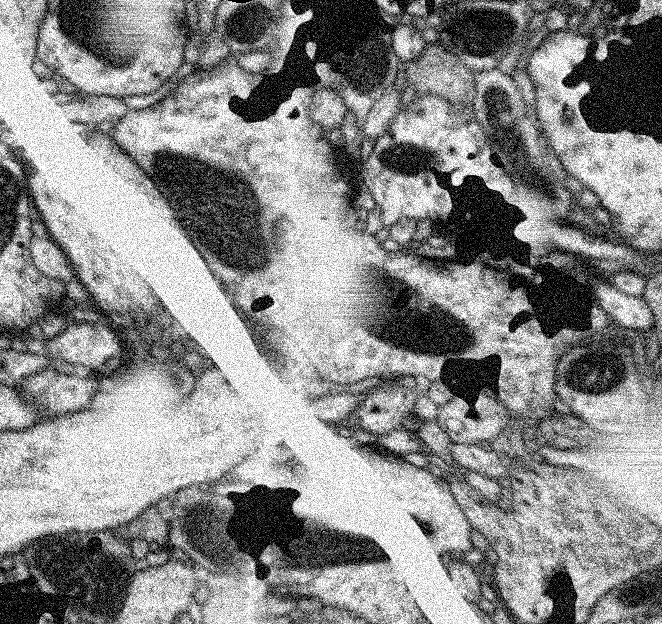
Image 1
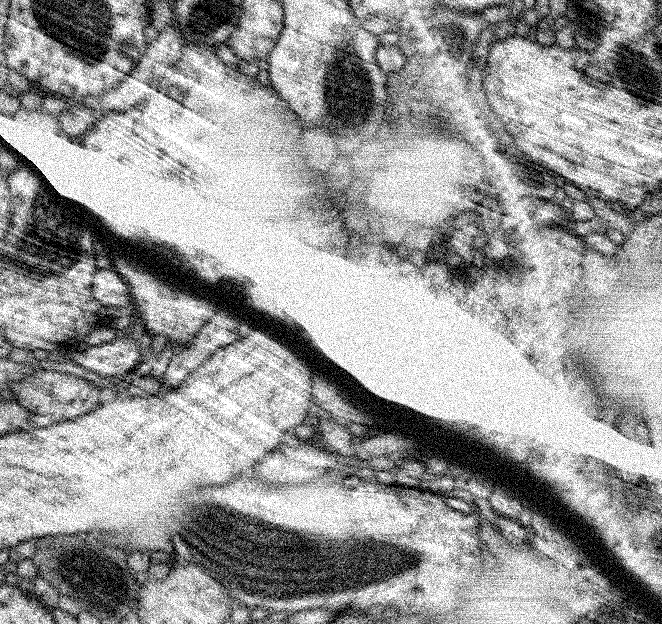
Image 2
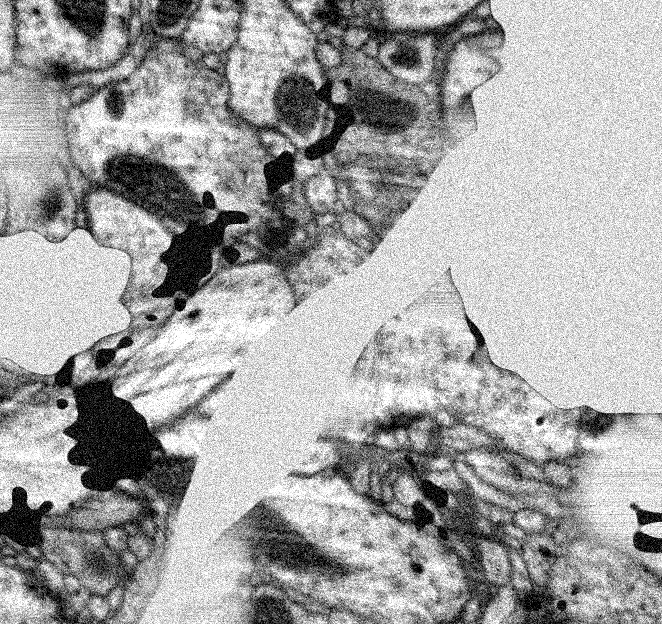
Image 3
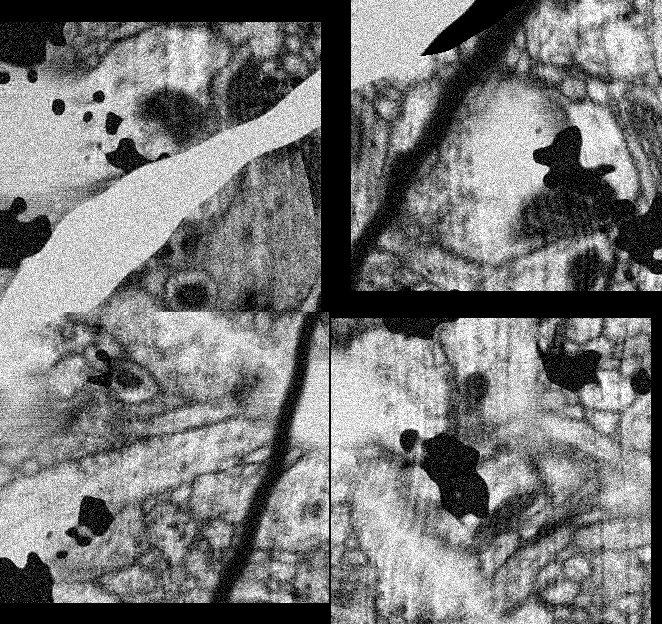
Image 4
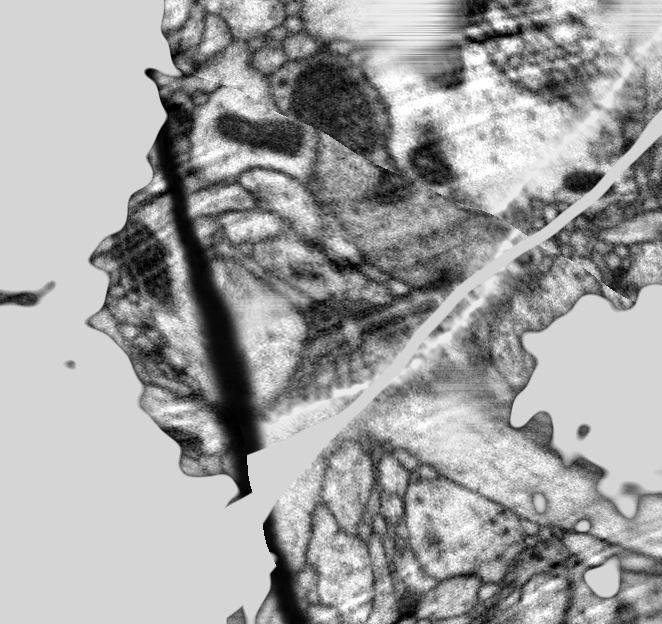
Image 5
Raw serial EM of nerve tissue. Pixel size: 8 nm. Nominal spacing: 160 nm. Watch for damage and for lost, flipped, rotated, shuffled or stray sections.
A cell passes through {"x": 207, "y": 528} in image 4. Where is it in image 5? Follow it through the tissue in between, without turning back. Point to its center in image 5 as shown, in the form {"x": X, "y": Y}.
{"x": 450, "y": 598}

